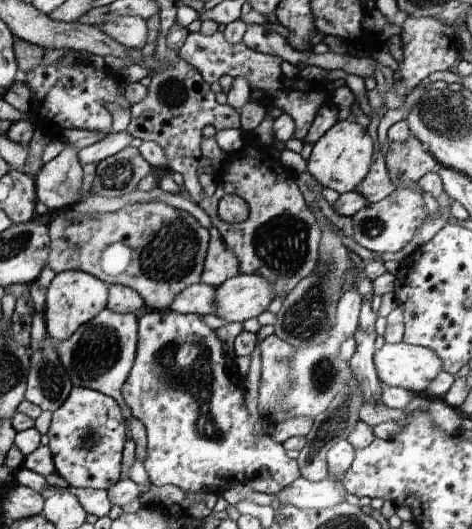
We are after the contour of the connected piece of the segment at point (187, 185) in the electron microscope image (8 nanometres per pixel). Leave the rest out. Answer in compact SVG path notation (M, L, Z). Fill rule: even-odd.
M163 31L159 37L163 37L159 39L156 46L159 69L151 74L151 84L148 86L149 95L141 103L130 106L131 121L127 129L133 138L139 137L142 140L154 141L165 151L169 172L183 175L182 187L185 196L197 203L201 201L201 197L205 196L199 185L199 175L197 175L199 161L202 157L203 127L211 125L217 131L240 129L242 127L240 112L228 104L217 103L215 93L203 79L199 70L165 45L167 33Z

